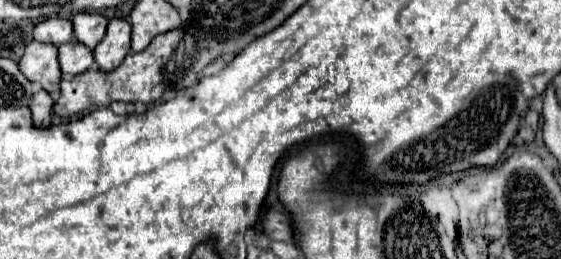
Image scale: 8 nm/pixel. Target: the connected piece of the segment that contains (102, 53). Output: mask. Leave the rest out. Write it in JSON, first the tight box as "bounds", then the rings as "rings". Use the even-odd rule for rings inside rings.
{"bounds":[93,18,131,70],"rings":[[[113,18],[107,26],[105,38],[93,50],[99,70],[115,70],[131,52],[131,24],[121,18]]]}

